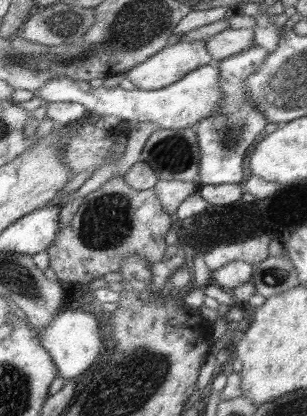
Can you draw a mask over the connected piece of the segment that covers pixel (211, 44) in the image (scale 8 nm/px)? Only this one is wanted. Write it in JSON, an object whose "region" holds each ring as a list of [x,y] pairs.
{"region":[[[225,28],[223,32],[205,38],[205,47],[215,63],[227,56],[233,56],[235,52],[249,49],[254,44],[253,36],[251,28]]]}

